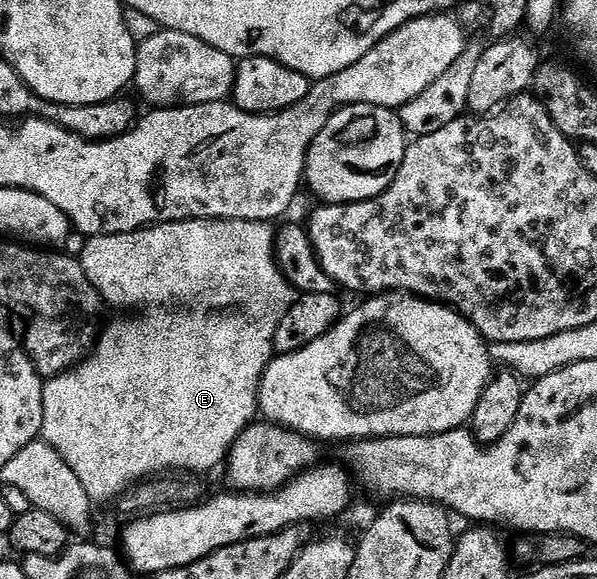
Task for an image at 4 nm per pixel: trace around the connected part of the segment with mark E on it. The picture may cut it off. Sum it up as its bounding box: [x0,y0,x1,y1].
[41,220,295,502]

